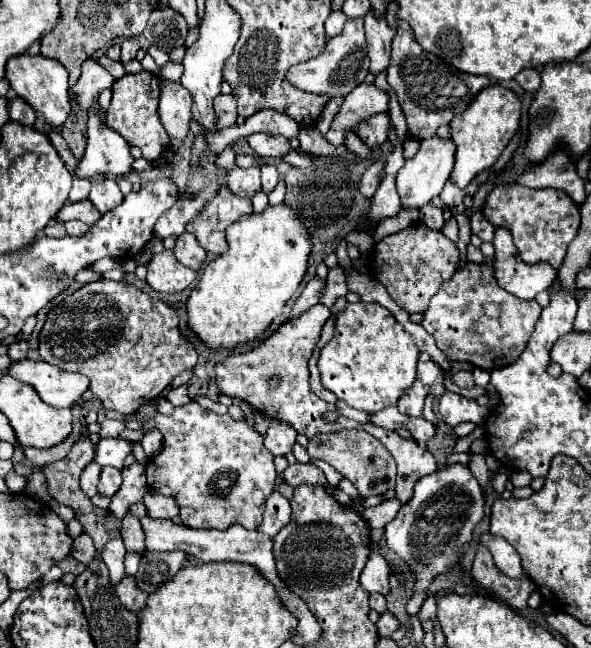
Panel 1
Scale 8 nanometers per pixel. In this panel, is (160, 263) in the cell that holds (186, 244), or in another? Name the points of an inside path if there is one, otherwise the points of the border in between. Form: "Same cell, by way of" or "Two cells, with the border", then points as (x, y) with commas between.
Two cells, with the border (173, 249), (175, 258), (177, 258), (177, 260), (181, 264), (183, 264), (183, 266), (191, 268), (191, 270), (194, 270), (196, 273)

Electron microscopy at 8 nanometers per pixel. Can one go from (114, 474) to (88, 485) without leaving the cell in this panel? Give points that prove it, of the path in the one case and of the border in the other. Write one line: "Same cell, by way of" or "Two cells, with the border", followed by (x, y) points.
Two cells, with the border (98, 493), (97, 486), (100, 480), (102, 467)

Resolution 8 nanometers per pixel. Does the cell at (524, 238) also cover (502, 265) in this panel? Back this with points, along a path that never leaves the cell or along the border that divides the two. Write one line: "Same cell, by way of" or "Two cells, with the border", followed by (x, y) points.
Two cells, with the border (496, 229), (507, 228), (513, 237), (517, 254), (525, 264), (550, 264), (558, 271)

